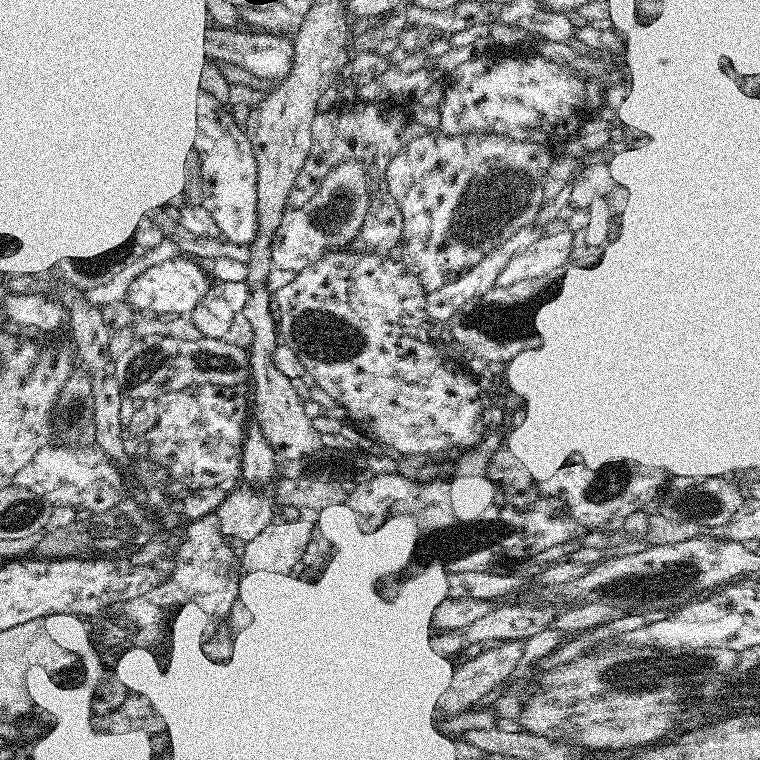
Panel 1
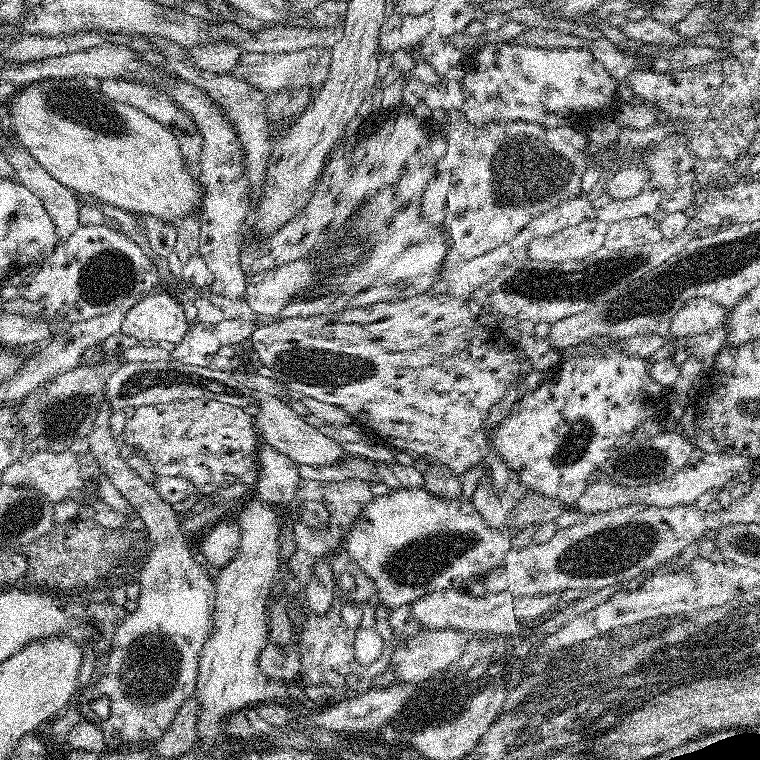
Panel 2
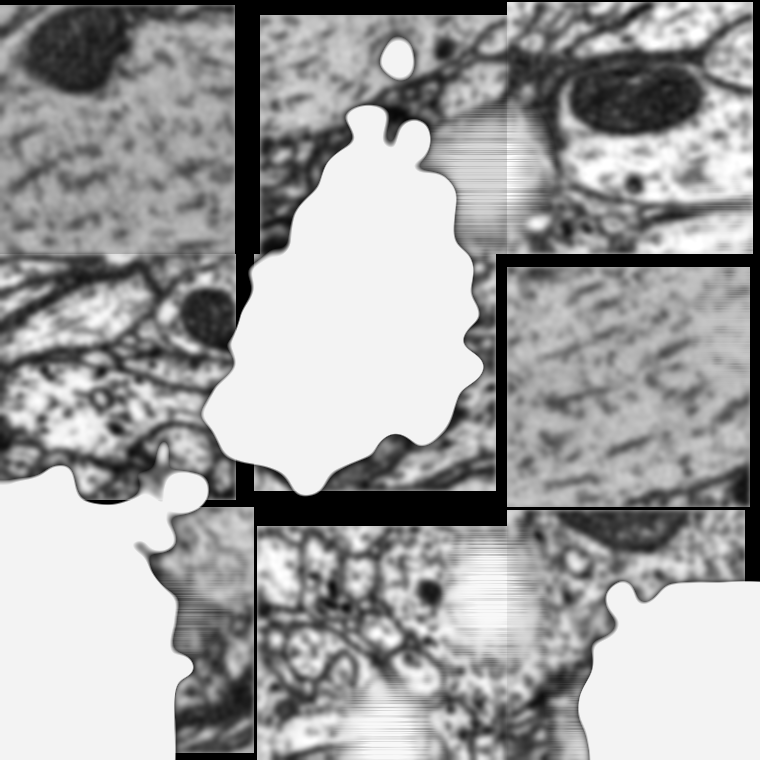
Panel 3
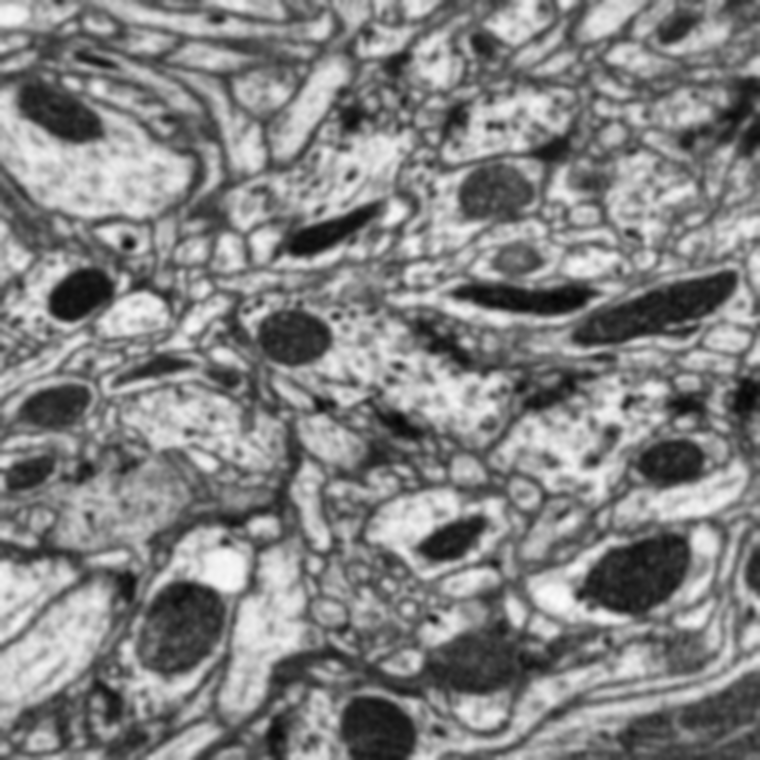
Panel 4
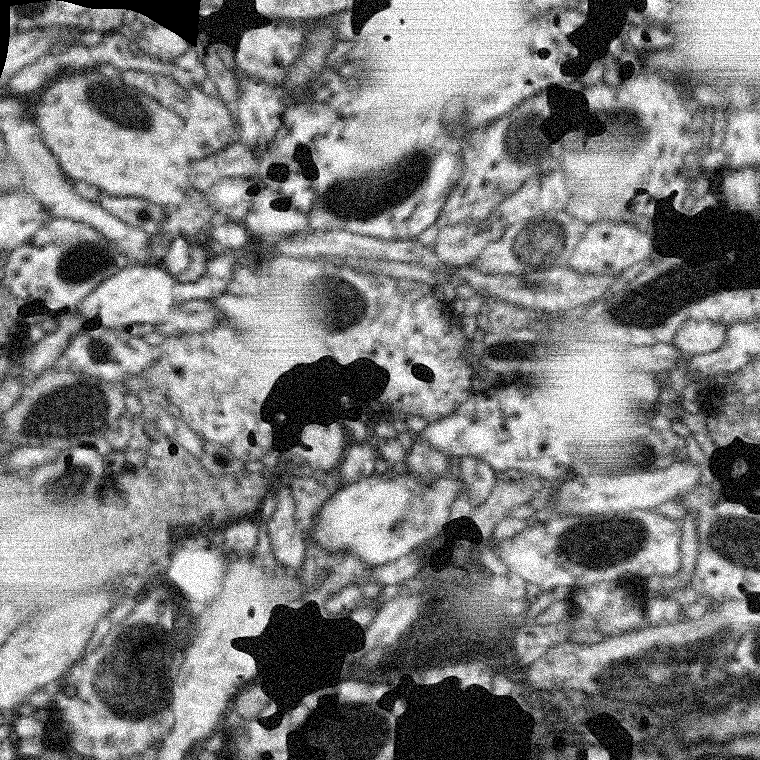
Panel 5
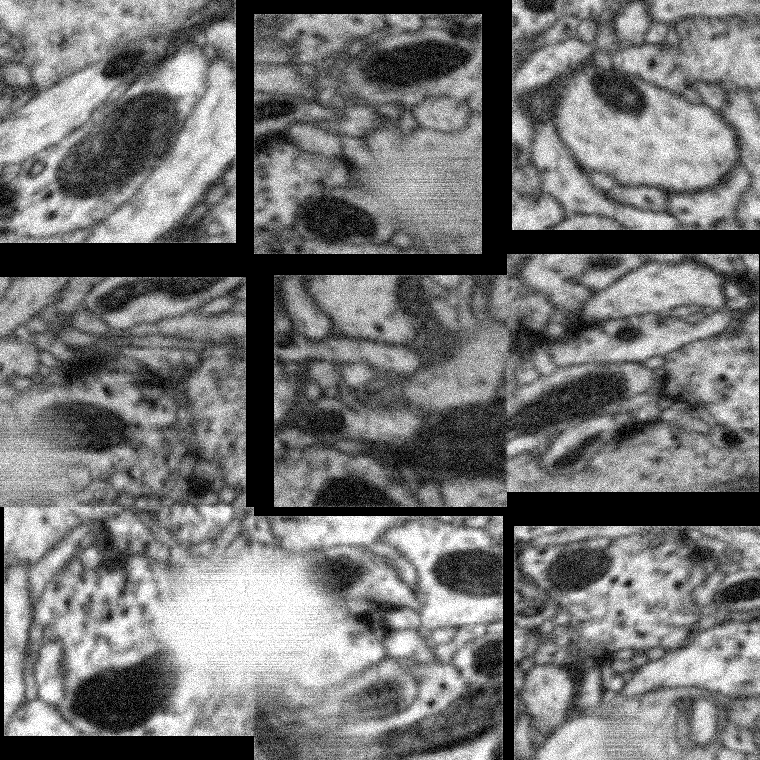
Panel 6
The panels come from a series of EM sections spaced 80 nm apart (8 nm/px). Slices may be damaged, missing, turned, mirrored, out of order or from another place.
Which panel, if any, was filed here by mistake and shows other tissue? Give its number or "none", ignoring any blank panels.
3

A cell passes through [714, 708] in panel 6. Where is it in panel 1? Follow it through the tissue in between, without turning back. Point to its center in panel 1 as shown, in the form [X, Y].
[517, 484]

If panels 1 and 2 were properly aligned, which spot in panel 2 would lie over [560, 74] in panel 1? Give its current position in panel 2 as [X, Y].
[594, 65]

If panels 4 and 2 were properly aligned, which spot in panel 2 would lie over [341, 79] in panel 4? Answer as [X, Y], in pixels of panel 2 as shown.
[358, 78]

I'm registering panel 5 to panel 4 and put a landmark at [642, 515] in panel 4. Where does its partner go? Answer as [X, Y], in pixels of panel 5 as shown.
[599, 497]

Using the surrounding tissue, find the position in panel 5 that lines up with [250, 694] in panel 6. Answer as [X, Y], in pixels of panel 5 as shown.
[510, 173]

